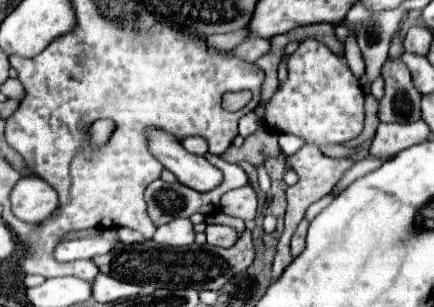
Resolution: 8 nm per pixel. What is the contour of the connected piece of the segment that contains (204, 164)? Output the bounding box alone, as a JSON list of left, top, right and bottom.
[145,126,221,192]

